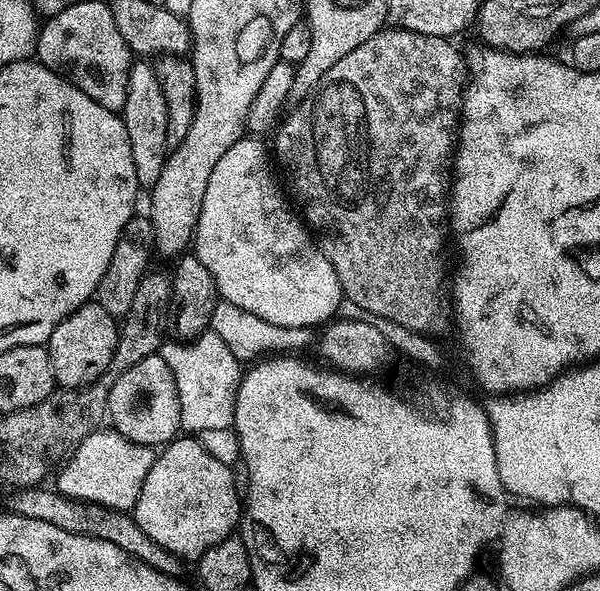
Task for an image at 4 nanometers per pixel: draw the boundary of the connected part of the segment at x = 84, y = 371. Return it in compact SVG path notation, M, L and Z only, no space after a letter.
M95 302L83 304L70 314L50 334L46 345L50 362L54 366L54 378L61 389L84 388L100 379L112 367L114 350L120 337L117 317L106 314Z

